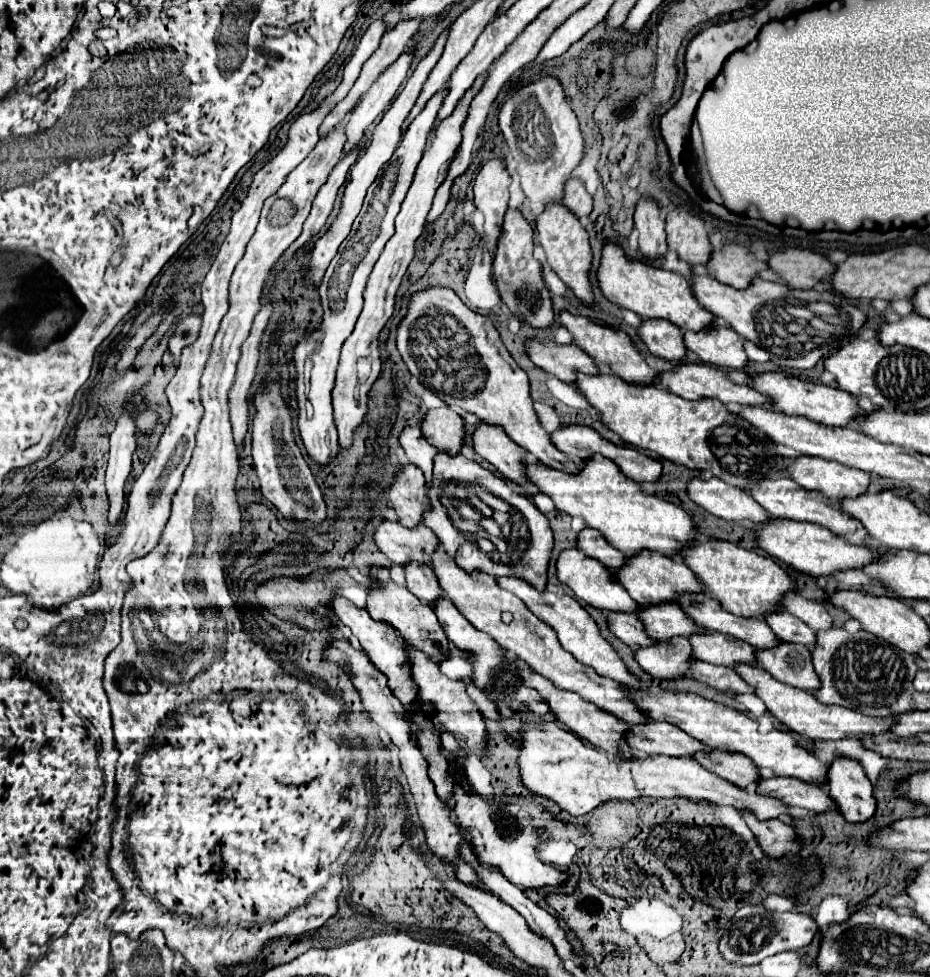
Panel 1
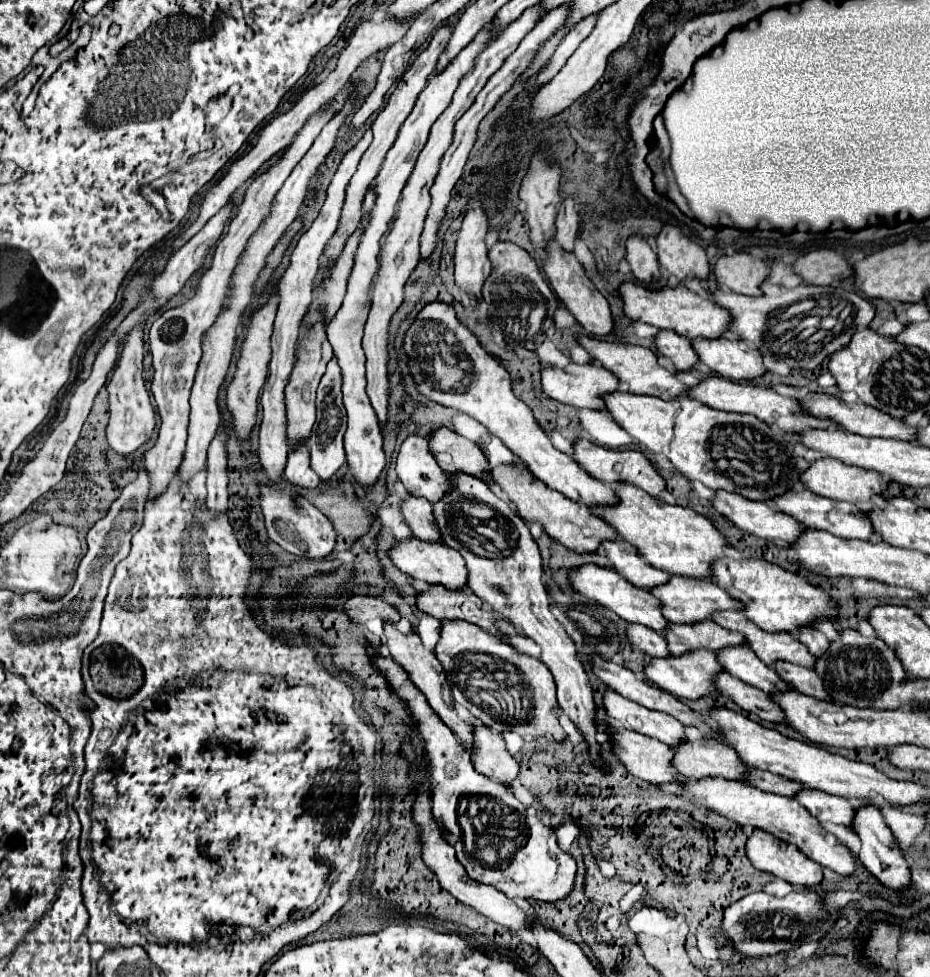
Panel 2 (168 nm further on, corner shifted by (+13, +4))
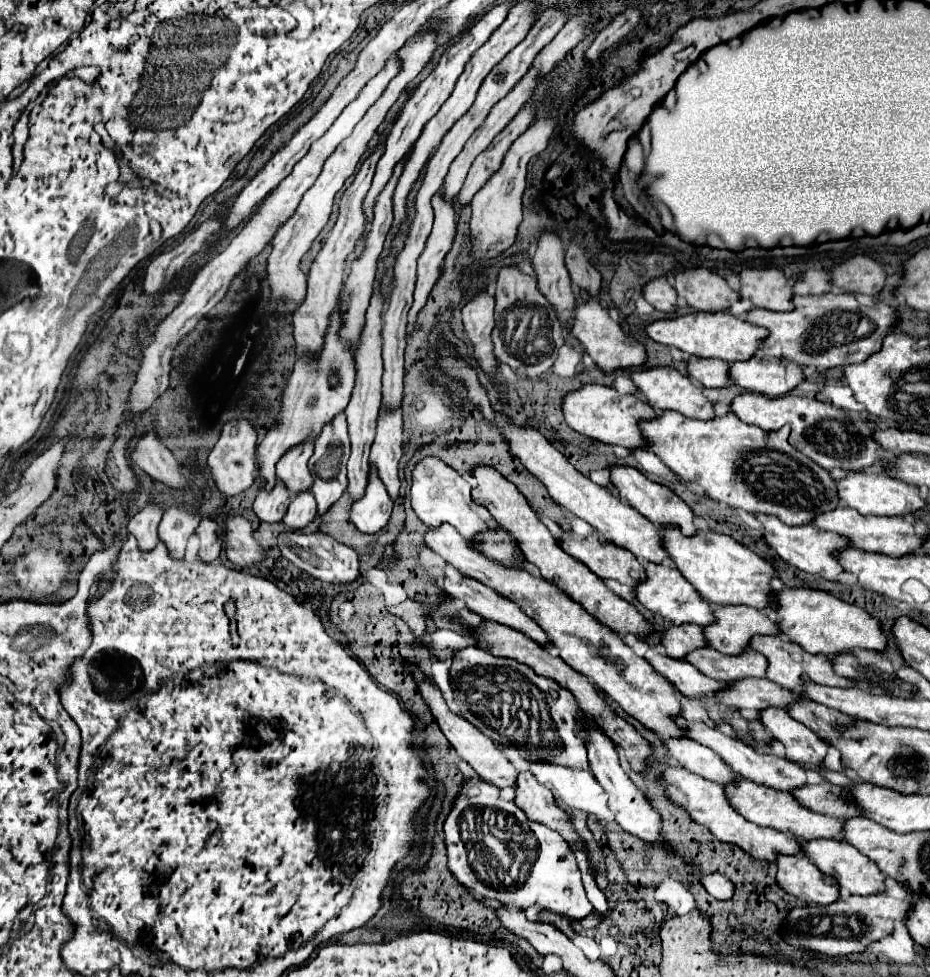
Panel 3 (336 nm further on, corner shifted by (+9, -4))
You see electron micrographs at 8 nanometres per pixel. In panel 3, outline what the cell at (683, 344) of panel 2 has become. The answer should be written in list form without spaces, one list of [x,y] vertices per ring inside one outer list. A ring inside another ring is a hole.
[[[689,356],[687,358],[687,374],[697,380],[699,384],[703,384],[705,388],[721,388],[727,386],[729,374],[727,374],[729,364],[723,360],[715,360],[715,358],[695,358]]]

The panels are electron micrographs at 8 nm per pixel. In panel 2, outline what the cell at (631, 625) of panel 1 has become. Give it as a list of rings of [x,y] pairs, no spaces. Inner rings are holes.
[[[629,624],[627,636],[629,636],[629,642],[631,642],[633,648],[637,648],[637,650],[653,656],[653,658],[671,656],[669,648],[667,648],[667,640],[665,640],[663,634],[655,634],[653,630],[647,630],[645,626]]]

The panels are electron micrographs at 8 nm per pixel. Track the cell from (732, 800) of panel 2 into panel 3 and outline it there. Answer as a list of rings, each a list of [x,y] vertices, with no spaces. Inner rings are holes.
[[[815,838],[815,842],[803,842],[799,840],[799,846],[803,846],[803,854],[815,862],[815,866],[819,866],[819,870],[827,876],[833,876],[849,894],[873,894],[875,890],[883,890],[885,888],[885,876],[879,872],[879,868],[875,866],[875,862],[871,862],[865,854],[859,854],[859,850],[855,850],[851,844],[847,842],[835,842],[831,838]]]

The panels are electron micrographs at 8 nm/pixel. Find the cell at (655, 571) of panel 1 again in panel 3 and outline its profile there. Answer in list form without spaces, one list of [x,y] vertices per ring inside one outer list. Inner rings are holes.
[[[715,606],[715,622],[703,628],[707,646],[723,654],[739,654],[753,634],[779,634],[775,620],[751,606]]]

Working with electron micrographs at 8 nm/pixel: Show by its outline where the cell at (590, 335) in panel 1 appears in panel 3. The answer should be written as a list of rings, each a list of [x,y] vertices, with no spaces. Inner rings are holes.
[[[655,366],[655,368],[631,372],[631,380],[637,386],[639,394],[643,398],[647,398],[649,406],[655,410],[675,410],[675,412],[681,412],[683,416],[701,418],[701,420],[715,416],[711,410],[711,402],[703,396],[703,388],[699,384],[695,384],[689,376],[677,372],[671,366]]]

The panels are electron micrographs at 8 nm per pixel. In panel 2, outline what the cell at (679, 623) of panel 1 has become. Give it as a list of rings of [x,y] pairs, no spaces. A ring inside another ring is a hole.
[[[701,622],[699,626],[679,626],[671,624],[671,630],[665,634],[671,654],[683,656],[693,650],[711,650],[719,652],[729,646],[745,646],[747,640],[739,632],[731,632],[721,628],[715,622]]]

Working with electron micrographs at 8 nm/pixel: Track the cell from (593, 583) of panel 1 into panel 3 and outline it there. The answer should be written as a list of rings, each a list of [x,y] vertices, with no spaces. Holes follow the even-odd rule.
[[[667,624],[665,630],[661,632],[661,644],[671,658],[685,658],[687,652],[703,648],[705,638],[703,638],[703,628],[697,624]]]

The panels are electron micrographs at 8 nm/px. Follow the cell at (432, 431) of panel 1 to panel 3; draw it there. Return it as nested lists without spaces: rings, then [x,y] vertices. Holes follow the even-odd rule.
[[[475,466],[473,472],[471,472],[471,484],[473,484],[471,496],[475,498],[475,502],[485,506],[491,512],[491,516],[511,532],[513,540],[519,544],[519,548],[525,554],[527,562],[535,564],[541,570],[545,580],[553,580],[557,576],[561,588],[575,602],[579,602],[589,614],[593,614],[599,622],[607,624],[615,632],[621,632],[621,634],[629,632],[629,634],[635,634],[637,638],[643,638],[645,634],[649,634],[653,630],[651,624],[637,612],[637,608],[633,604],[625,602],[621,596],[611,592],[601,582],[601,578],[595,576],[585,564],[577,562],[575,558],[571,558],[569,554],[565,554],[561,550],[561,546],[557,544],[553,534],[547,530],[547,526],[543,522],[539,522],[539,518],[535,516],[535,512],[529,506],[529,502],[525,500],[525,496],[503,474],[499,474],[491,466]]]

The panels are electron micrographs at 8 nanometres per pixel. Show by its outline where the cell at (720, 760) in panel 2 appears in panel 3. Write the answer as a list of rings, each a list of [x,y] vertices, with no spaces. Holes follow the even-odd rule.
[[[739,776],[739,786],[723,786],[727,800],[731,806],[747,820],[755,822],[757,826],[767,826],[775,828],[781,832],[791,832],[801,840],[811,840],[811,838],[837,838],[843,840],[843,830],[841,830],[841,820],[839,818],[829,818],[823,814],[815,814],[799,802],[791,794],[775,794],[775,790],[769,790],[769,786],[757,786],[757,782],[751,782],[749,778]]]

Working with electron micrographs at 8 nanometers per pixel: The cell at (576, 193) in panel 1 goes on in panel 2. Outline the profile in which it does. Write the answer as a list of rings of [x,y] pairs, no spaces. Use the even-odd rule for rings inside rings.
[[[565,198],[561,202],[561,208],[559,208],[559,214],[557,214],[557,244],[567,250],[567,252],[573,252],[573,244],[575,244],[575,236],[577,236],[577,230],[579,230],[579,216],[577,216],[577,210],[575,210],[575,202],[573,198]]]

